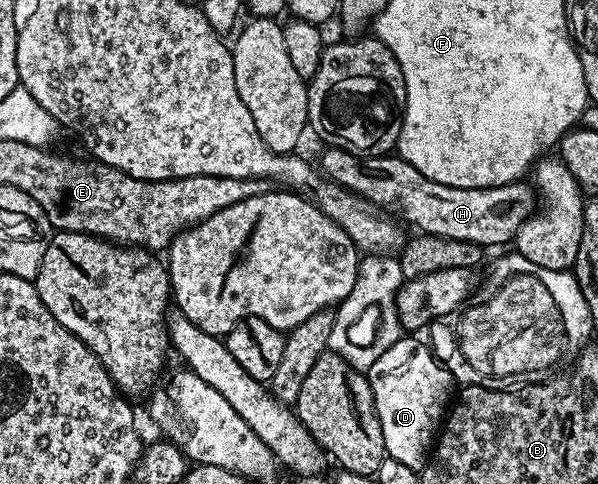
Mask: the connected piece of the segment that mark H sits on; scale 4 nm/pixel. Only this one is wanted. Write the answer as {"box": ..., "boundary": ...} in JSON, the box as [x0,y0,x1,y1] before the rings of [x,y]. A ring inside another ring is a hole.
{"box":[318,147,538,247],"boundary":[[[331,147],[323,151],[318,169],[327,180],[335,181],[381,210],[391,211],[397,218],[405,217],[416,231],[435,237],[458,239],[481,247],[504,245],[507,241],[509,244],[520,224],[532,216],[538,201],[533,186],[531,189],[524,185],[523,180],[489,189],[446,187],[444,183],[426,179],[422,171],[406,163],[399,155],[359,157],[347,149]]]}

